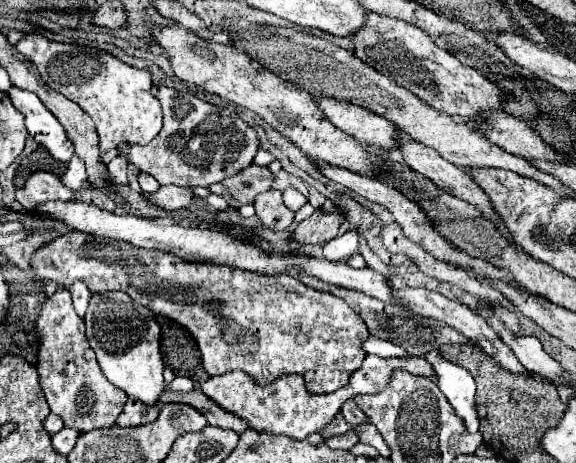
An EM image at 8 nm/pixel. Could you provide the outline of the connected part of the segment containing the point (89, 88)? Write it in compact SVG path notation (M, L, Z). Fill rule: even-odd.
M26 34L16 50L24 54L40 72L42 80L56 92L64 94L68 100L76 102L96 126L100 134L100 152L116 148L120 142L148 144L158 136L162 126L160 102L152 94L152 78L148 70L132 68L118 58L106 54L104 50L58 44L40 34Z

